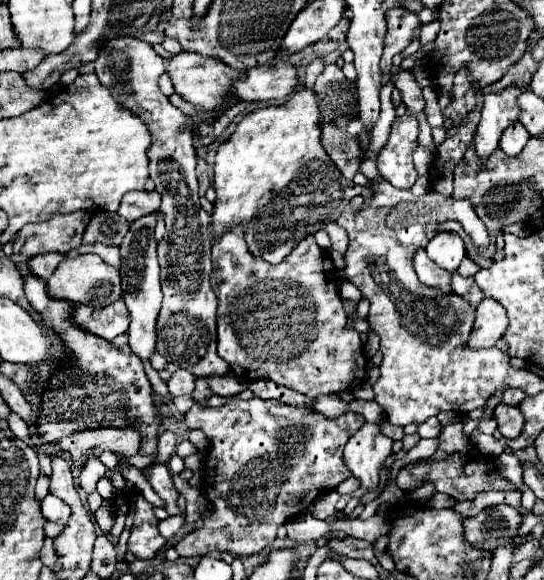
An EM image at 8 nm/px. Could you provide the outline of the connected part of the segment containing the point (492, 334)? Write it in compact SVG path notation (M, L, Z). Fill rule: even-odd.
M483 298L477 306L477 320L475 328L471 332L469 346L471 348L493 348L495 342L505 334L507 330L507 314L505 308L491 298Z

